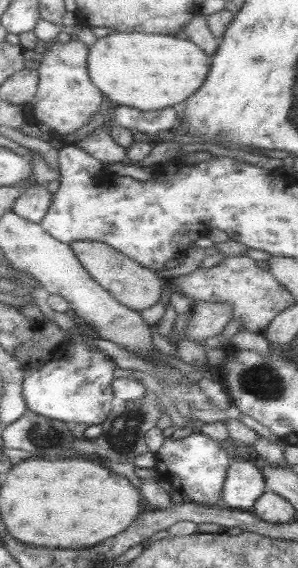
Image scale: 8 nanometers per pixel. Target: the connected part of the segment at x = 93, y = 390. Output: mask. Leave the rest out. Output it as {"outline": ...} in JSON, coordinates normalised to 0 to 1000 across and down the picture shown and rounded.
{"outline":[[[255,607],[255,614],[228,614],[228,621],[185,614],[164,632],[138,646],[124,650],[91,651],[74,669],[74,699],[81,701],[87,717],[107,727],[151,734],[154,738],[205,741],[248,748],[275,745],[275,748],[329,748],[352,739],[369,720],[369,704],[379,695],[369,685],[376,665],[376,653],[389,643],[379,636],[346,620],[319,616],[295,618],[275,607]]]}

